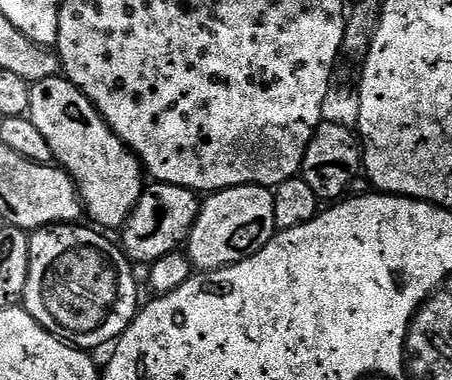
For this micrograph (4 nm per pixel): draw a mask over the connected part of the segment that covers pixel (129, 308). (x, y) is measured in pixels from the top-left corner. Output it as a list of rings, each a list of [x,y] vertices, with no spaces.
[[[55,223],[30,235],[30,268],[22,303],[48,333],[94,353],[97,347],[117,341],[138,316],[138,279],[115,240],[105,239],[105,234],[93,226],[82,226]]]

